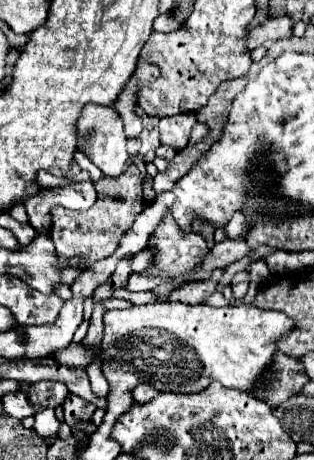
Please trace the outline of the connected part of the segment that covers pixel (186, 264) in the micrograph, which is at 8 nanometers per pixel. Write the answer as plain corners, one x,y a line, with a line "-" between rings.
170,215
164,217
156,231
150,235
148,245
154,251
154,257
146,269
146,275
154,275
154,269
168,271
170,275
188,273
206,255
206,241
194,231
184,235

